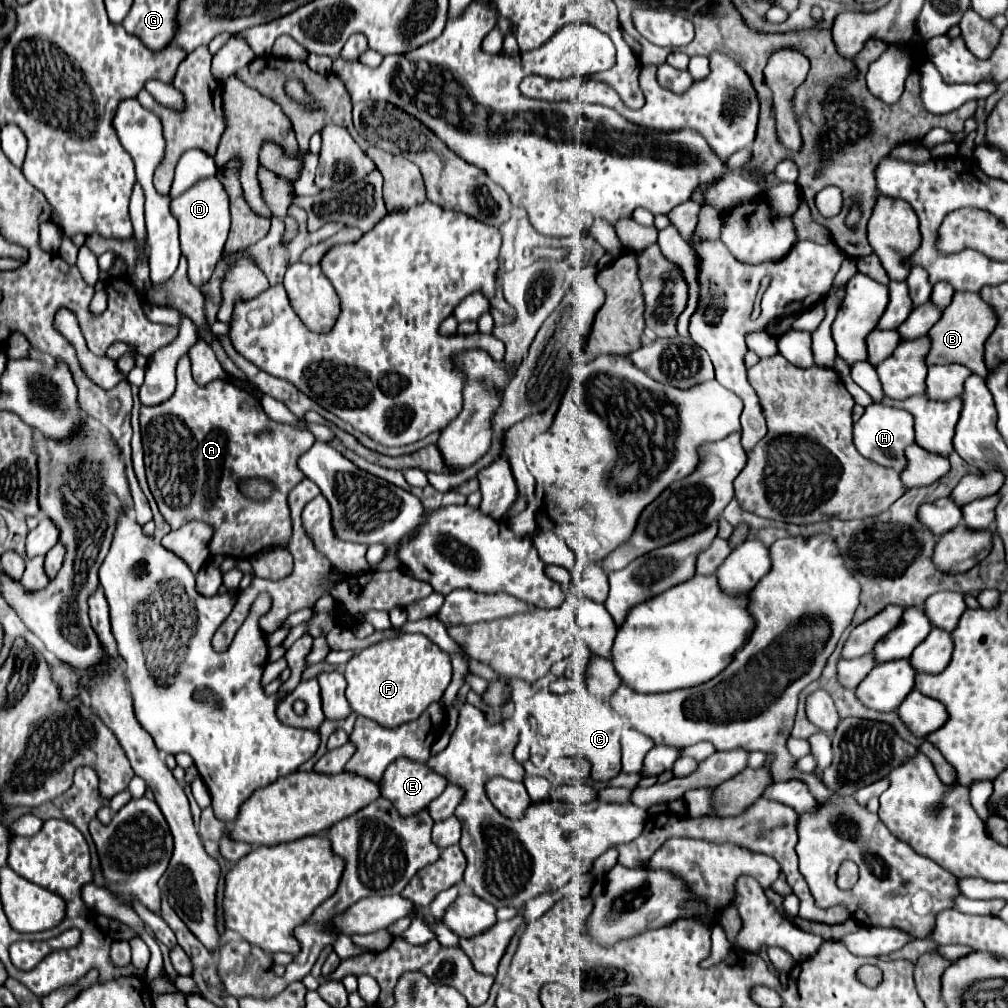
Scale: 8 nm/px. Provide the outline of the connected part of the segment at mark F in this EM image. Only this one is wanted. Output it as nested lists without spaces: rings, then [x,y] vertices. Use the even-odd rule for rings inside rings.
[[[401,634],[399,638],[383,640],[361,650],[347,662],[347,700],[353,712],[385,728],[395,728],[419,718],[431,702],[437,702],[449,686],[451,676],[453,668],[449,654],[439,650],[439,646],[423,634]]]

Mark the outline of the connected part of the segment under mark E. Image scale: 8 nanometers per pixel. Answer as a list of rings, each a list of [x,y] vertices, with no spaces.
[[[393,762],[383,778],[379,780],[379,788],[381,788],[381,798],[387,798],[395,810],[399,812],[401,818],[407,818],[407,816],[415,816],[419,814],[421,810],[425,810],[429,806],[431,800],[435,800],[447,786],[447,780],[439,774],[433,774],[427,764],[423,766],[415,766],[415,762]]]

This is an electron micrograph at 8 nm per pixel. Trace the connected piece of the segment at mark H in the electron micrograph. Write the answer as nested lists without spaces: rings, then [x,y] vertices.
[[[869,404],[865,408],[865,414],[853,426],[853,442],[855,442],[855,448],[859,450],[859,454],[879,462],[881,466],[893,468],[897,472],[901,472],[901,468],[905,464],[903,450],[909,444],[915,442],[913,438],[915,436],[913,436],[913,418],[911,418],[911,414],[905,412],[905,410],[887,408],[887,406],[881,406],[881,404]]]

